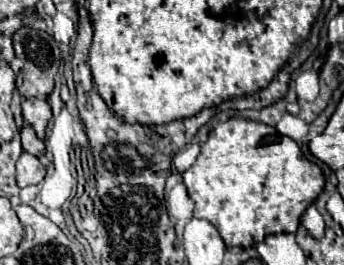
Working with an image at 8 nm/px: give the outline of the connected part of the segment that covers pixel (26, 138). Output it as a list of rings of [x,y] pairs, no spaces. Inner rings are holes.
[[[28,124],[22,126],[22,150],[28,154],[34,154],[38,158],[44,154],[44,142],[36,138],[32,126],[28,126]]]

